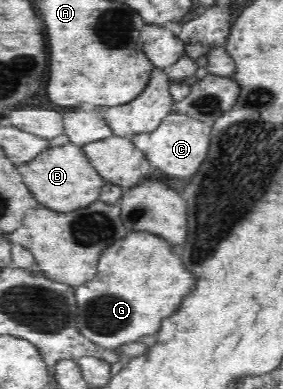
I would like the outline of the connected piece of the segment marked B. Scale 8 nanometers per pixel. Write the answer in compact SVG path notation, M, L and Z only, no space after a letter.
M74 143L49 147L34 159L17 166L22 181L38 204L48 209L67 212L96 201L105 182L92 167L84 152Z

